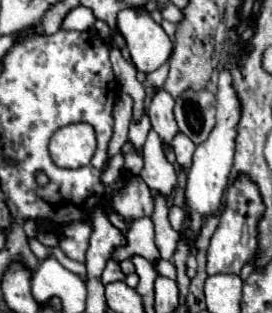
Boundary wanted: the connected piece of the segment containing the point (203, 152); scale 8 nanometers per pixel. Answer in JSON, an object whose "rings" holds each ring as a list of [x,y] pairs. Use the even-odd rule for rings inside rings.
{"rings":[[[220,71],[220,75],[218,75],[216,99],[218,99],[216,127],[212,129],[210,137],[202,145],[196,147],[194,163],[188,173],[188,183],[186,183],[186,207],[190,209],[190,219],[184,221],[184,227],[190,227],[194,233],[198,233],[202,219],[218,209],[222,193],[228,185],[228,175],[230,175],[230,167],[232,167],[236,123],[240,119],[240,103],[236,99],[236,93],[232,91],[232,77],[228,75],[228,71]]]}

